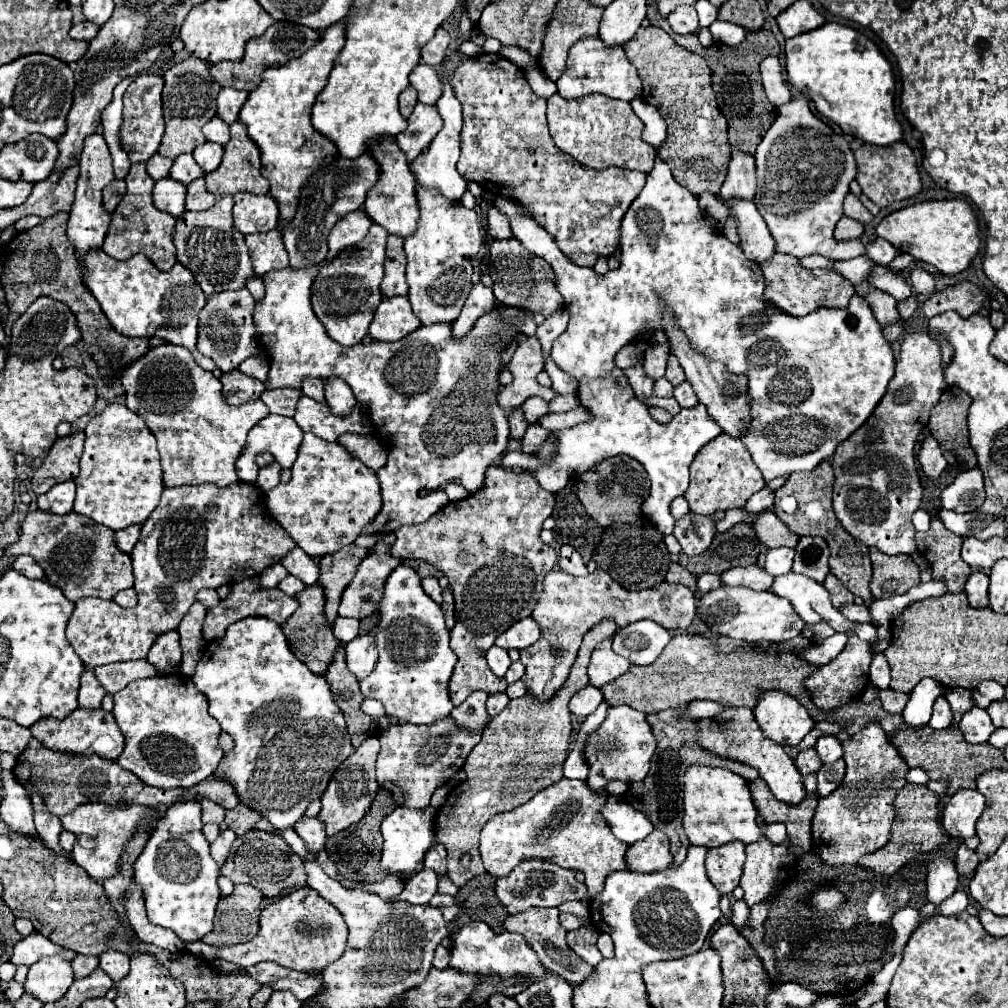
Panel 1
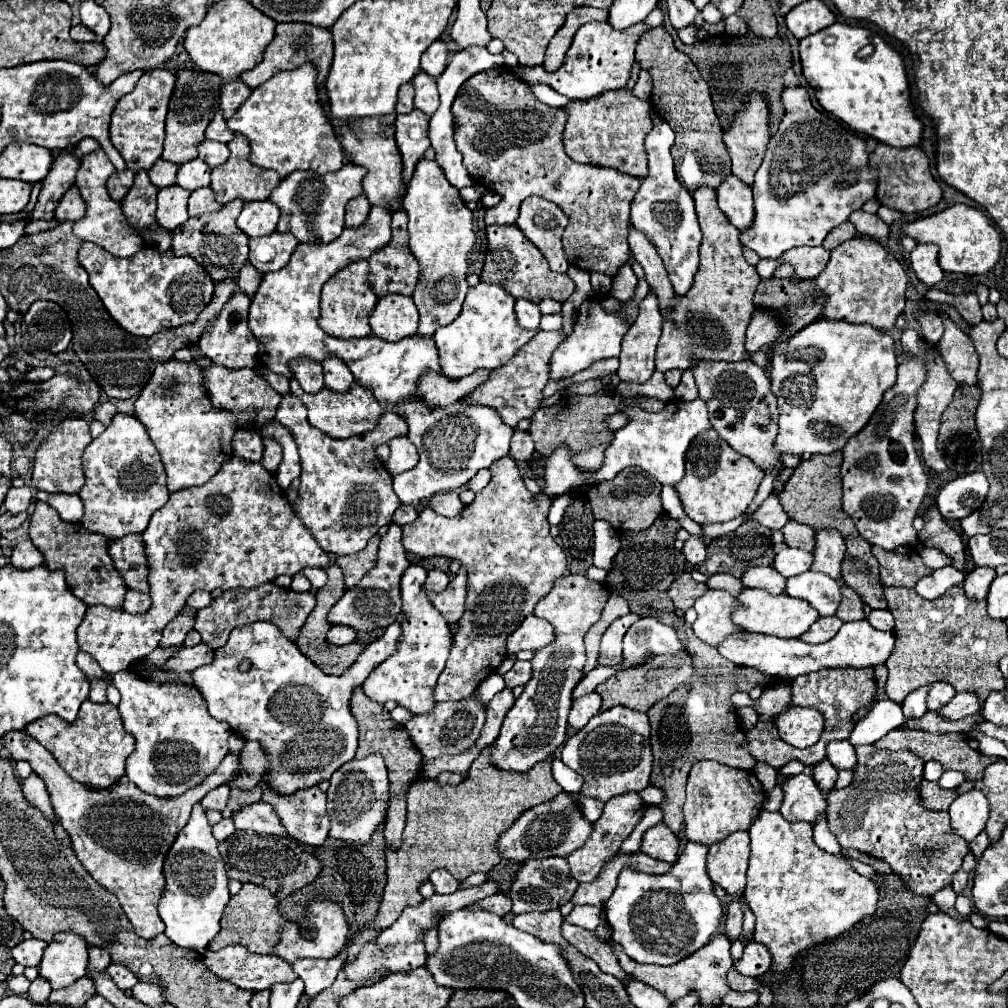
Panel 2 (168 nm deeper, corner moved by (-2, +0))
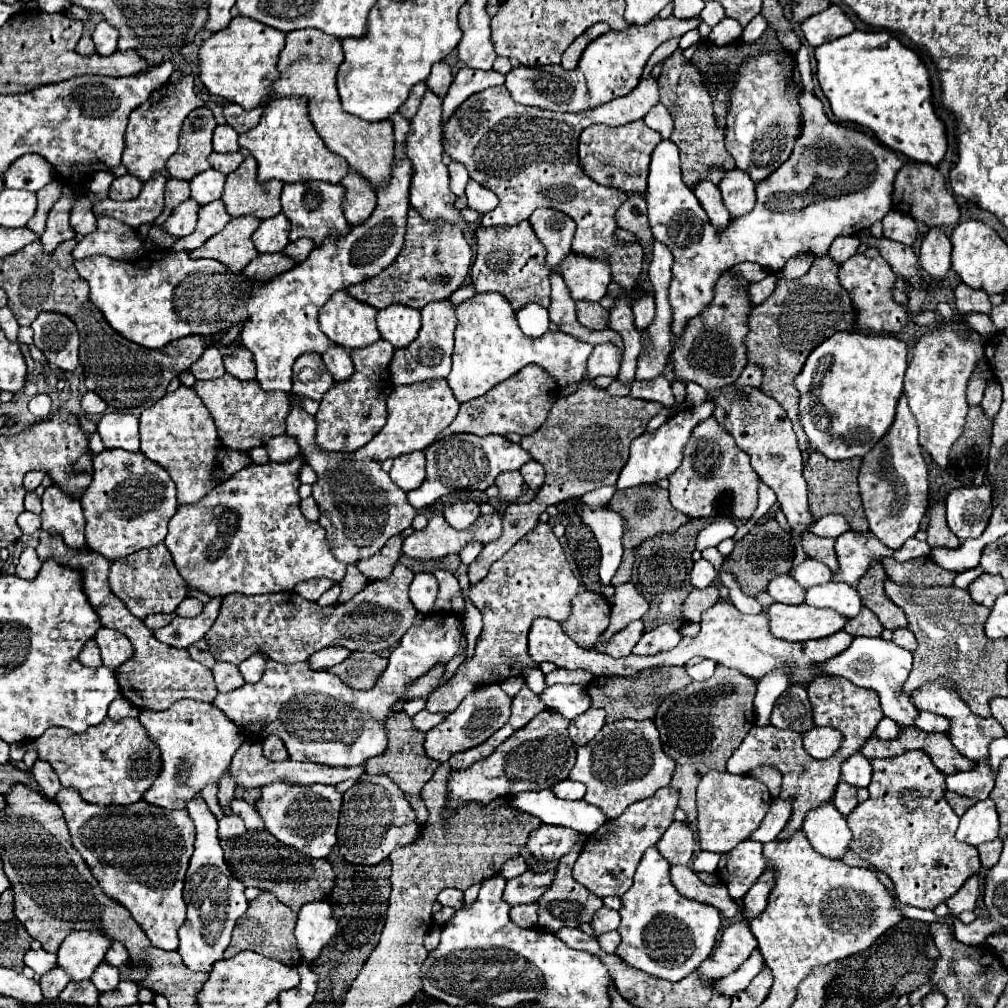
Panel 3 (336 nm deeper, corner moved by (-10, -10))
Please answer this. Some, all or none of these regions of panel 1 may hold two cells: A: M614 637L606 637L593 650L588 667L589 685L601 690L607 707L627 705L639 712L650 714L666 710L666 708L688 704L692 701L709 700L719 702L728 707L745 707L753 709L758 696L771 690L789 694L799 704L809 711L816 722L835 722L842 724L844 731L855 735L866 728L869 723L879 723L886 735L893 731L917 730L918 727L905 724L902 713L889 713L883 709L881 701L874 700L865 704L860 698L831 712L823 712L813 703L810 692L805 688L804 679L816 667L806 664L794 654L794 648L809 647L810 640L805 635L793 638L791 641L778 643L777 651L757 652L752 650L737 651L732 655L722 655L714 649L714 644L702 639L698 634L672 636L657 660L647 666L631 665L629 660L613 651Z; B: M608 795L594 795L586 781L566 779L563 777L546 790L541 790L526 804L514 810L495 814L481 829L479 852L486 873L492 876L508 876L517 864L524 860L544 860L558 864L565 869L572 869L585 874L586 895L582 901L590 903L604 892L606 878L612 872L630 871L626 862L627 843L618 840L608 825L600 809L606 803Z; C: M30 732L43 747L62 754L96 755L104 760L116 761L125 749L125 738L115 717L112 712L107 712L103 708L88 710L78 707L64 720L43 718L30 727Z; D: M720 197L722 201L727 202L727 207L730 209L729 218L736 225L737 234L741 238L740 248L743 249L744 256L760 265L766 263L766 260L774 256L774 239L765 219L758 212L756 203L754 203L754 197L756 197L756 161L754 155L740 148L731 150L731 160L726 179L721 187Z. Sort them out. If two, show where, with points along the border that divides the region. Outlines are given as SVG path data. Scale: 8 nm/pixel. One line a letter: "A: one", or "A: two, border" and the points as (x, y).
A: two, border (631, 666), (622, 674), (604, 683), (600, 688)
B: one
C: one
D: two, border (753, 201), (751, 199), (734, 197), (727, 202)

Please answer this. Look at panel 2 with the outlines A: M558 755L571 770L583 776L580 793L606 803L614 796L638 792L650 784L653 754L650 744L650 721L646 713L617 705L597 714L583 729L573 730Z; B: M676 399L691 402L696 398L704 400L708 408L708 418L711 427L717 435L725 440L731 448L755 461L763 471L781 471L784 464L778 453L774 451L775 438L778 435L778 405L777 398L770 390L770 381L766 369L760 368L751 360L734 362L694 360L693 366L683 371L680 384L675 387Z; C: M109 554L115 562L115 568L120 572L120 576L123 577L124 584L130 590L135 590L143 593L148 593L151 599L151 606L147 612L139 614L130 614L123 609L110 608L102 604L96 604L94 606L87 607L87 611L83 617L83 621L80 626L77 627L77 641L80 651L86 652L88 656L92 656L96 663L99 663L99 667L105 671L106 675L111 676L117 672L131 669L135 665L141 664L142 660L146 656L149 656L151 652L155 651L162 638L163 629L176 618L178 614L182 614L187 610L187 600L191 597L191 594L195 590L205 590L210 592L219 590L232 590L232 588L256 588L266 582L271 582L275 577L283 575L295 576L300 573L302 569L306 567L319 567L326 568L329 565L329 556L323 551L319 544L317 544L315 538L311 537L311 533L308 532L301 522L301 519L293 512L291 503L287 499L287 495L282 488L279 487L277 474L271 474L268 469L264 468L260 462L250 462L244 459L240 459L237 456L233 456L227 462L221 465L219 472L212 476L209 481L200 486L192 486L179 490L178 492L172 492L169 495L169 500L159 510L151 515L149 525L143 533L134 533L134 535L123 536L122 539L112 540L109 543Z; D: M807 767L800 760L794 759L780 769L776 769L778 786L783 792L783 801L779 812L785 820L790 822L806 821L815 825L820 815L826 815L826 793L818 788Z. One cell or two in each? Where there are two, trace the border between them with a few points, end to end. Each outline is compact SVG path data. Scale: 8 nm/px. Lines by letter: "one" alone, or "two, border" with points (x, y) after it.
A: one
B: two, border (688, 370), (692, 374), (698, 396)
C: two, border (141, 533), (147, 564), (146, 580), (148, 592)
D: two, border (779, 771), (785, 775), (807, 771)

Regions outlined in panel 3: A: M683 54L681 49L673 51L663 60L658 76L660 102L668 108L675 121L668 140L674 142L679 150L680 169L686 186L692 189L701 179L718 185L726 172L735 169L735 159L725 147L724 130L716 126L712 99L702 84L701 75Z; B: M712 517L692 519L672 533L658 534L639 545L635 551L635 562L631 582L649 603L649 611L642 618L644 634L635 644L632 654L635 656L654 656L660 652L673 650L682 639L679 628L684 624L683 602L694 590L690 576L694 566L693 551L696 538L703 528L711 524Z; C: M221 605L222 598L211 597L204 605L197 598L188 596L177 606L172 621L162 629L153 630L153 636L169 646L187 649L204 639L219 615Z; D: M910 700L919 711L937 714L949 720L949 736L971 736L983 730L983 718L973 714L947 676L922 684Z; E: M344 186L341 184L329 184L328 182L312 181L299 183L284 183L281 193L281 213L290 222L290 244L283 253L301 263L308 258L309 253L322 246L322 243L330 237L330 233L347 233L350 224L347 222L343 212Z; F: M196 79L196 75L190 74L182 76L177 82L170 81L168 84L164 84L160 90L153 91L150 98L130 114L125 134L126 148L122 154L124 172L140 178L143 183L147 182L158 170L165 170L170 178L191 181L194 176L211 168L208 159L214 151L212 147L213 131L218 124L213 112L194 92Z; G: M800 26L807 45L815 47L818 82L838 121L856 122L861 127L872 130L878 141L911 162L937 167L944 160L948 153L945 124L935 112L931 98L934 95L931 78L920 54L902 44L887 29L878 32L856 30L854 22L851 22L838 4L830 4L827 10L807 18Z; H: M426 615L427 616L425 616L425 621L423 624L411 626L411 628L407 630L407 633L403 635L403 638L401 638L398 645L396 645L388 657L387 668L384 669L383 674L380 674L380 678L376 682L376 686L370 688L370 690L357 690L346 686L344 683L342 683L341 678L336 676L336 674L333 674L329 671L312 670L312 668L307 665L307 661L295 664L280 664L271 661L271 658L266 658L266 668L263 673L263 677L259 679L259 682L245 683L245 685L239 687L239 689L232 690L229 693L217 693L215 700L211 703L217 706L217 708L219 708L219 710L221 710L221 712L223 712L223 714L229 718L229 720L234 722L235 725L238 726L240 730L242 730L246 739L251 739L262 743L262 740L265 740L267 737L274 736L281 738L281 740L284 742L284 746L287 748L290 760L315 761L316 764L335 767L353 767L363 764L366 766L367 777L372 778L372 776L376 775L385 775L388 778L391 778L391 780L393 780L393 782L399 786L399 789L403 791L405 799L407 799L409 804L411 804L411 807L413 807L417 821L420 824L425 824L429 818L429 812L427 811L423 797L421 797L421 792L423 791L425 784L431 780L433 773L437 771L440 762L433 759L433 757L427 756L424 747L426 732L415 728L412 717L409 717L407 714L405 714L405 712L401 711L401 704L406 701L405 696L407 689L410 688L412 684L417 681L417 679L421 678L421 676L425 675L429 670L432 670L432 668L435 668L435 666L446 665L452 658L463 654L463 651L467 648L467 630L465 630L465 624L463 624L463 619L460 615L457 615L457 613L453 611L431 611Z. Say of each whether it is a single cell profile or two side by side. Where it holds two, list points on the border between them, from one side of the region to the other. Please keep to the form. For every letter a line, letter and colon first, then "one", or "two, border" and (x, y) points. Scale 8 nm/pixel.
A: one
B: two, border (678, 629), (670, 623), (664, 622), (644, 631)
C: two, border (204, 605), (198, 614), (191, 617), (174, 615)
D: one
E: two, border (290, 241), (305, 236), (316, 245)
F: two, border (202, 104), (193, 109), (182, 123), (177, 149), (166, 160), (163, 166), (165, 169)
G: two, border (855, 30), (821, 43), (816, 49)
H: two, border (400, 710), (396, 710), (385, 720), (387, 747), (384, 752), (371, 757), (363, 764)

